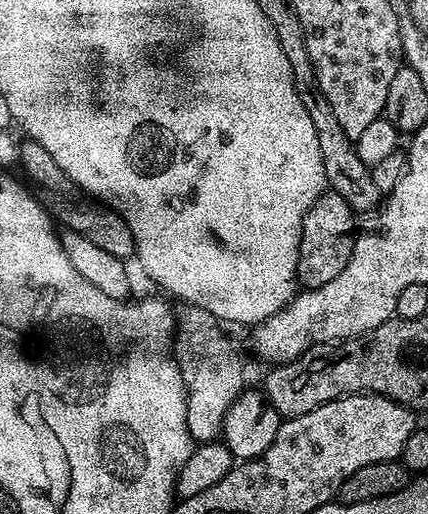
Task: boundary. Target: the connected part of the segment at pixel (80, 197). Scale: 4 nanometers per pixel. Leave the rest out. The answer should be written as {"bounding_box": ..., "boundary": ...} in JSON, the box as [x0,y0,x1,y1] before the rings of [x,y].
{"bounding_box":[18,140,136,259],"boundary":[[[25,140],[20,145],[18,165],[19,168],[24,168],[24,173],[28,176],[27,184],[35,190],[49,214],[64,229],[73,229],[78,231],[78,235],[86,235],[86,239],[92,240],[97,247],[102,247],[102,251],[110,251],[110,255],[115,257],[128,259],[135,254],[136,244],[134,235],[130,235],[130,227],[126,227],[124,220],[113,209],[100,204],[95,197],[90,197],[83,189],[79,189],[70,179],[70,175],[66,175],[66,171],[62,171],[62,167],[54,163],[54,158],[50,151],[46,151],[46,147],[36,141]]]}

